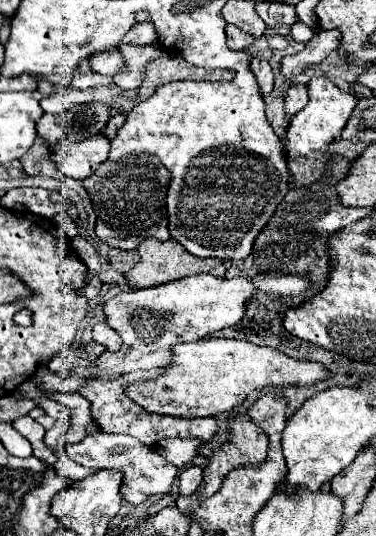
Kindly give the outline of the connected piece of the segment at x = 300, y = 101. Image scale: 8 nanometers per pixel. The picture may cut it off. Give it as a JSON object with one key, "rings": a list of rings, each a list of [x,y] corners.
{"rings":[[[298,84],[298,86],[292,86],[286,90],[284,94],[284,110],[286,114],[296,114],[300,112],[304,106],[308,104],[308,92],[306,92],[306,86]]]}

